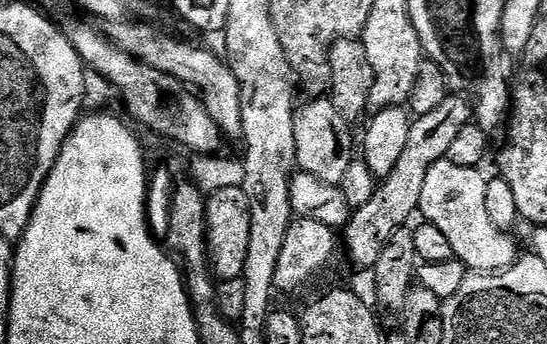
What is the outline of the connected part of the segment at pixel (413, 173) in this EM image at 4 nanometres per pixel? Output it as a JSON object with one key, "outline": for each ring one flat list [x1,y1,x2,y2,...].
{"outline":[[450,96,442,100,434,112,421,114,413,121,406,148,402,148,402,156,398,164,394,164,394,172,377,185,373,198,367,204,351,211,351,218,342,227,342,246,348,249,348,258,354,265,374,268,378,264,378,256,382,256,386,240,390,240,396,229,409,221,412,213,415,215,419,211,426,172,430,172,434,164,447,159,450,144,454,144,458,132,469,126,473,118,474,106,469,99,467,102,464,98]]}

